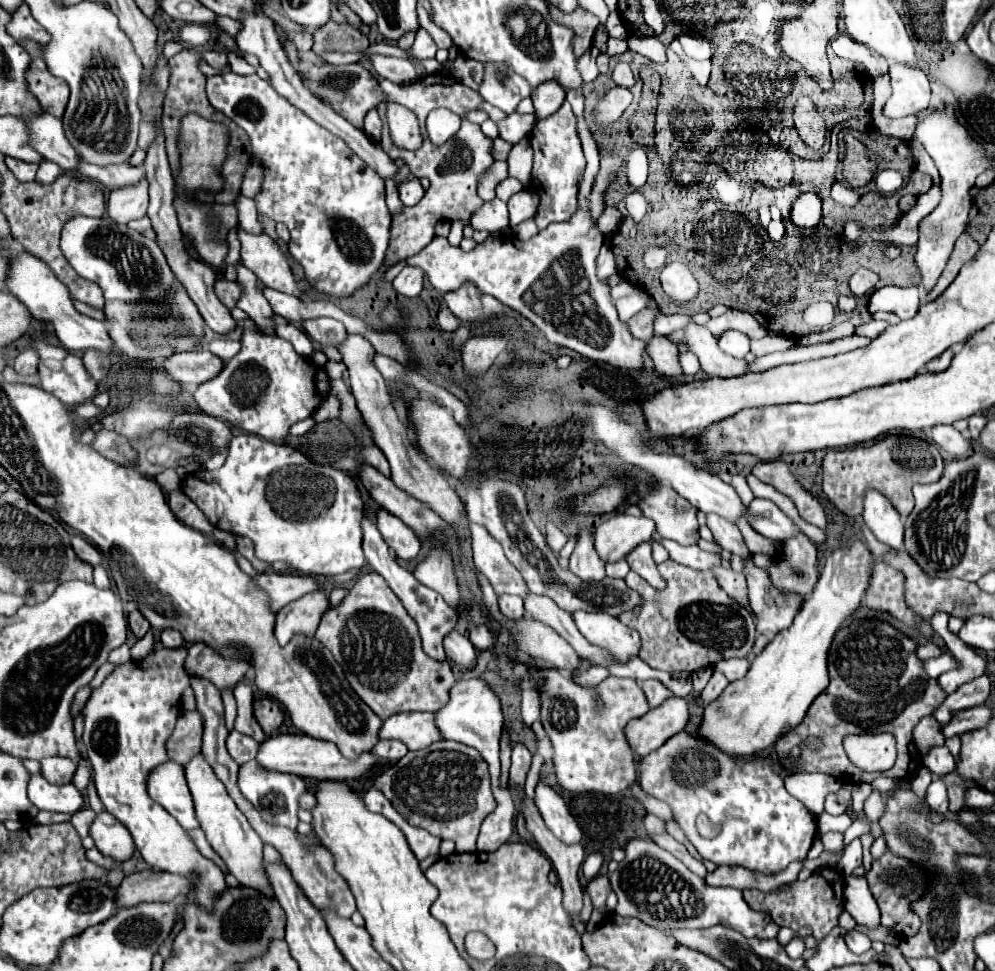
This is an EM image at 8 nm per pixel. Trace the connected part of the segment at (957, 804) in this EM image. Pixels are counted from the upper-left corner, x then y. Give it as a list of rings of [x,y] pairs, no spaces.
[[[949,786],[947,792],[949,792],[949,810],[951,810],[951,812],[963,810],[963,808],[965,808],[965,806],[963,806],[963,792],[965,792],[965,790],[955,788],[955,786]]]

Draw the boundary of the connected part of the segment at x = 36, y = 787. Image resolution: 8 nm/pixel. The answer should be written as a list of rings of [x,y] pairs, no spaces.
[[[33,774],[29,778],[27,792],[29,792],[31,802],[39,810],[75,814],[83,806],[83,796],[73,784],[55,786],[55,784],[47,782],[41,774]]]

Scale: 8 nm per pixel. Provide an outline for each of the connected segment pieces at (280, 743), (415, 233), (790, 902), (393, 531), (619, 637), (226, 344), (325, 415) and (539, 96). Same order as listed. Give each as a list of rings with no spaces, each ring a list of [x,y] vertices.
[[[277,734],[259,744],[259,752],[255,756],[257,764],[267,770],[297,774],[301,778],[315,778],[315,780],[351,780],[365,774],[371,766],[377,764],[377,758],[369,754],[361,754],[357,760],[347,760],[339,754],[333,742],[323,742],[305,734]]]
[[[463,118],[461,130],[447,140],[443,146],[435,148],[429,140],[427,134],[423,134],[423,146],[419,150],[401,150],[393,146],[389,138],[387,124],[383,120],[383,136],[381,136],[381,148],[391,156],[391,158],[401,158],[409,166],[413,176],[427,176],[431,180],[429,190],[421,198],[421,202],[413,208],[403,208],[399,214],[393,214],[391,220],[391,238],[389,238],[389,248],[385,262],[379,266],[375,276],[381,276],[387,268],[395,266],[397,262],[417,254],[421,248],[427,246],[427,242],[433,238],[433,224],[439,220],[461,220],[465,226],[471,226],[471,216],[483,206],[483,200],[477,196],[477,184],[483,172],[493,164],[491,158],[491,138],[485,138],[485,134],[479,130],[477,124],[471,124]]]
[[[821,868],[813,872],[805,882],[793,882],[787,892],[769,892],[767,896],[761,890],[745,890],[745,902],[757,910],[767,912],[771,920],[779,926],[787,926],[791,930],[811,928],[811,934],[815,940],[823,940],[833,928],[839,924],[839,916],[844,911],[843,886],[844,878],[837,868]]]
[[[379,510],[377,528],[383,534],[383,540],[391,550],[395,550],[399,560],[413,560],[421,552],[421,540],[407,528],[397,516],[391,516],[387,510]]]
[[[579,610],[573,614],[573,620],[579,632],[591,640],[591,644],[607,648],[615,658],[627,662],[631,654],[637,654],[641,640],[639,634],[625,624],[621,624],[615,616],[607,616],[605,612],[585,612]]]
[[[213,340],[209,346],[207,346],[215,356],[219,356],[223,362],[231,360],[235,356],[235,352],[239,352],[239,344],[233,342],[233,340]]]
[[[327,396],[327,400],[317,408],[317,412],[313,414],[315,422],[323,422],[323,420],[339,420],[341,414],[341,402],[335,396]]]
[[[551,80],[551,82],[537,86],[531,92],[531,100],[533,100],[533,106],[535,106],[535,118],[541,120],[545,116],[555,114],[561,108],[561,104],[565,100],[565,90],[557,82]]]

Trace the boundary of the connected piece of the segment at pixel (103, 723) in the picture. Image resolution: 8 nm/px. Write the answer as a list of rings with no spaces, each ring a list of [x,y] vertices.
[[[159,648],[141,664],[127,662],[115,668],[103,682],[103,688],[91,692],[83,708],[83,746],[93,764],[93,782],[105,810],[129,828],[145,862],[173,874],[193,872],[197,876],[197,888],[187,902],[195,900],[203,908],[211,908],[213,896],[227,888],[221,868],[201,856],[177,820],[147,794],[149,772],[169,760],[165,742],[179,716],[181,692],[189,686],[185,658],[185,648]]]

